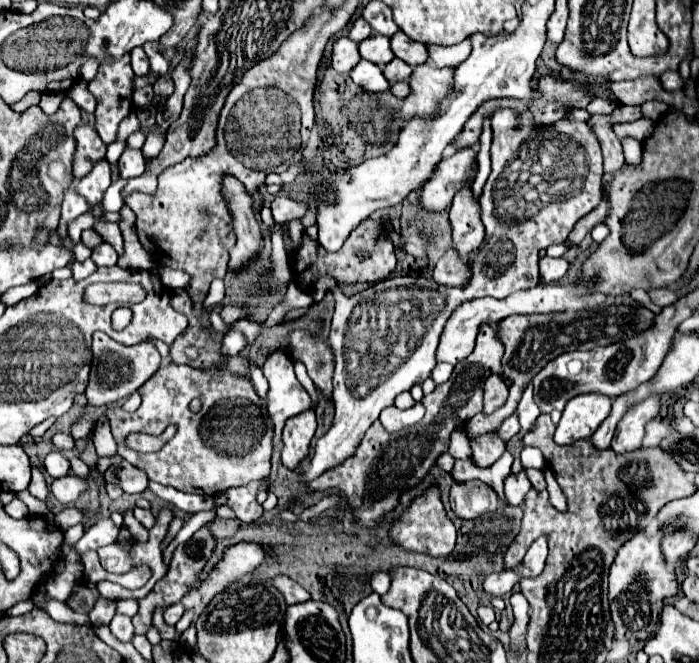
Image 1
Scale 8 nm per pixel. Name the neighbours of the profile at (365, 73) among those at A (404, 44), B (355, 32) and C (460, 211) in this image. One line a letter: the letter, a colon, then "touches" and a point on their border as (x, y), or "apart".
A: apart
B: apart
C: apart

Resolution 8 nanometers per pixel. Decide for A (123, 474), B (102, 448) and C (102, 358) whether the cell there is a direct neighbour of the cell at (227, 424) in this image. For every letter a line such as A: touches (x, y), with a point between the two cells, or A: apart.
A: touches (137, 467)
B: touches (110, 426)
C: touches (150, 377)

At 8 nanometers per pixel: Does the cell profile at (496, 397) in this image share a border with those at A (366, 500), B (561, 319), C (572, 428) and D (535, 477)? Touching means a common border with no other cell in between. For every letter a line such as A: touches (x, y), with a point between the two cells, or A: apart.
A: touches (483, 388)
B: touches (498, 407)
C: apart
D: apart

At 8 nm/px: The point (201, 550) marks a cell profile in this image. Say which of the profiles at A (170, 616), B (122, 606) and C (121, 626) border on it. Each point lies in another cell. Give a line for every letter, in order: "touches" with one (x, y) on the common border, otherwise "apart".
A: touches (171, 605)
B: touches (137, 608)
C: touches (133, 626)

